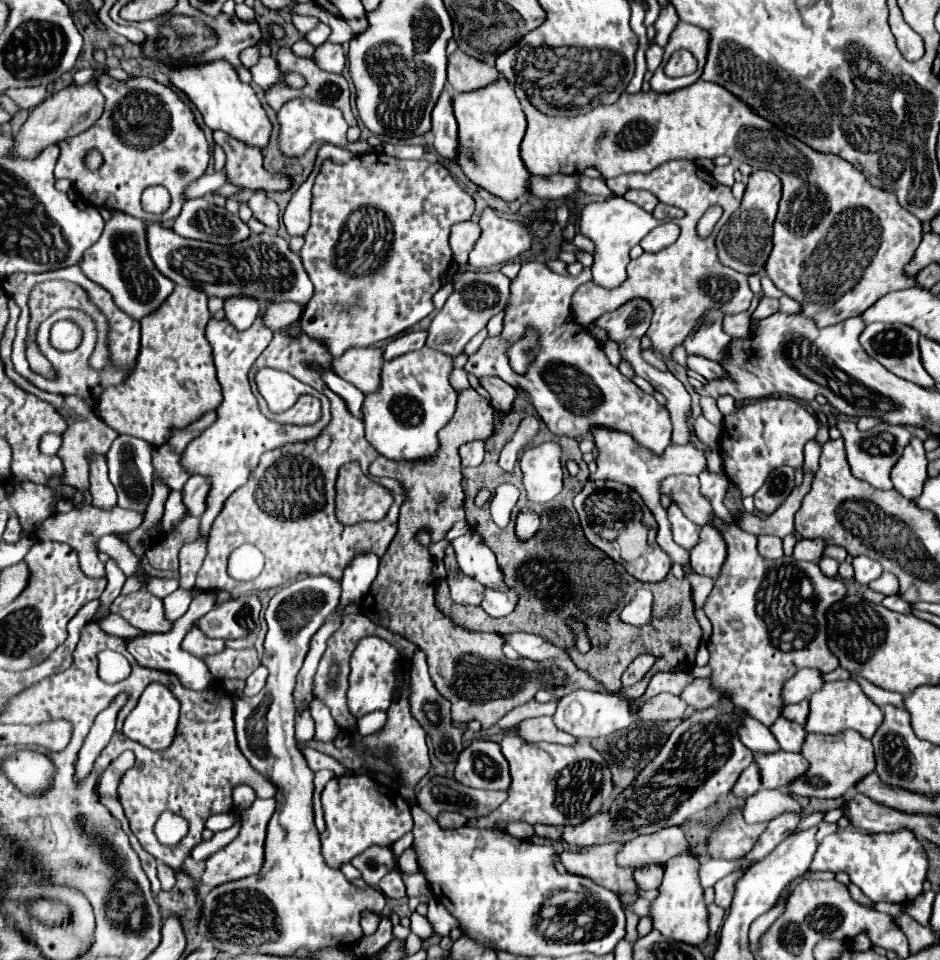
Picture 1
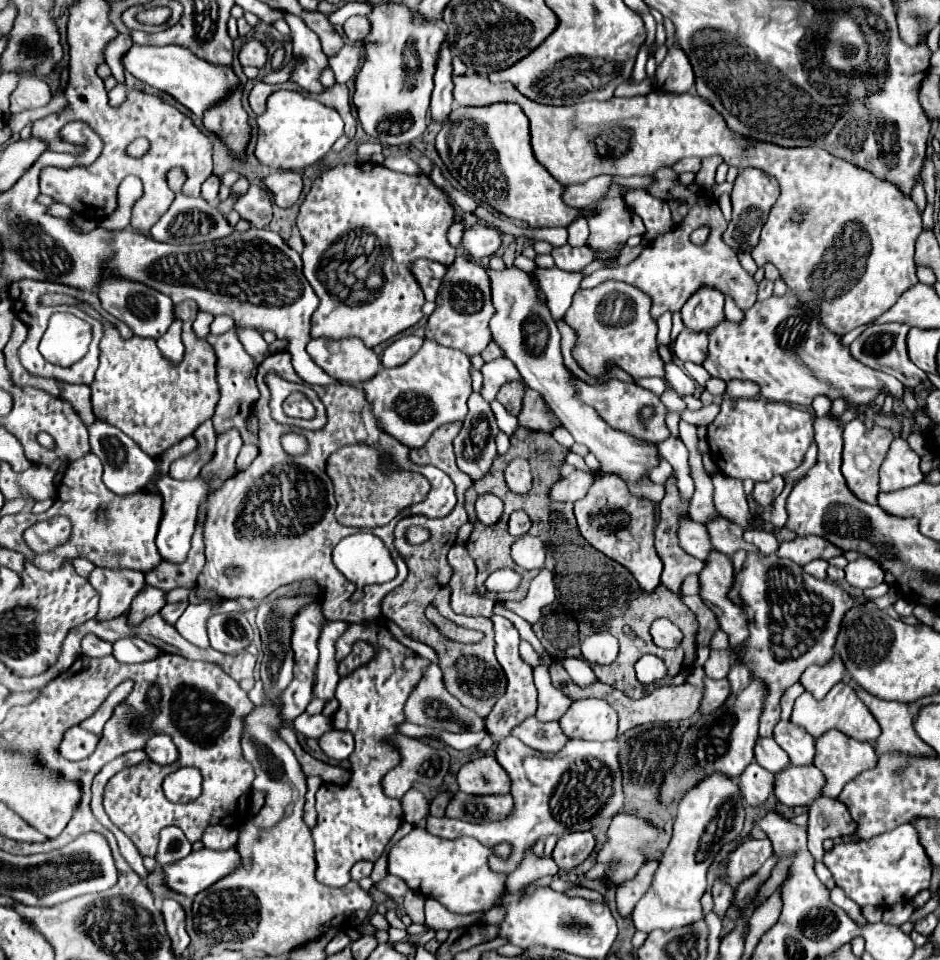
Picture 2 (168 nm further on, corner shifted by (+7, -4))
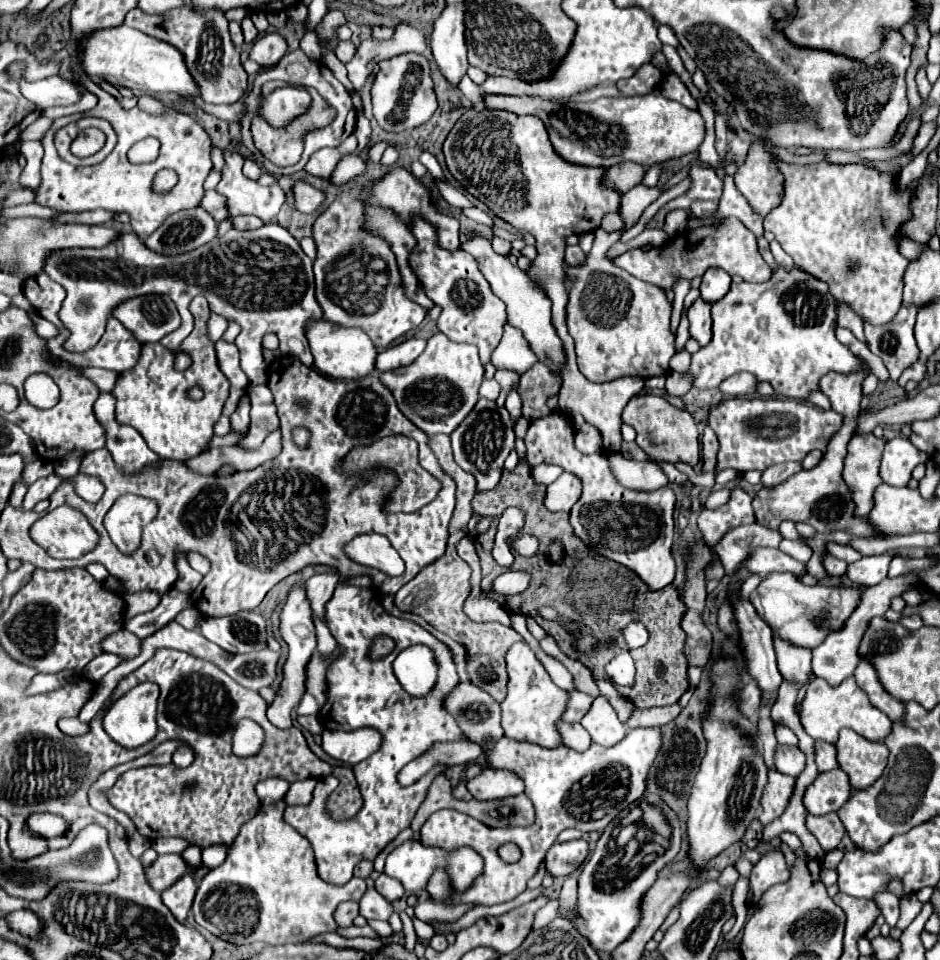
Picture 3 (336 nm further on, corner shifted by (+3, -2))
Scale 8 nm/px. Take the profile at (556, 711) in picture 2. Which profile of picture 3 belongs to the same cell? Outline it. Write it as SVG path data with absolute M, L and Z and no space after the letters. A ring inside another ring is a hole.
M571 692L571 698L569 698L569 710L565 712L565 722L581 722L581 718L587 714L587 710L591 708L593 704L593 696L589 694L583 694L583 692Z

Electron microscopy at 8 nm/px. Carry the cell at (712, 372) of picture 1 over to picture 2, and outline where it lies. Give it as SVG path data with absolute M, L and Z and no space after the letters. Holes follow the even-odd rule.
M681 332L679 338L675 340L673 354L681 362L693 362L693 364L703 364L707 356L707 336L695 334L695 332Z

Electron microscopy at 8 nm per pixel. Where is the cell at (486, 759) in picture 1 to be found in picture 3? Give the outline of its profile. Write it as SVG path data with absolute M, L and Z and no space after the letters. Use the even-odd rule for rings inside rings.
M485 768L479 776L467 782L467 790L475 800L497 800L507 796L519 796L523 794L525 786L523 782L509 770L493 770Z

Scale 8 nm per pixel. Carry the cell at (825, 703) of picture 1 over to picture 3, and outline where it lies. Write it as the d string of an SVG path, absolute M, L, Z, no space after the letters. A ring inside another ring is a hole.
M853 676L843 680L839 686L831 686L823 678L815 678L809 684L805 698L803 698L801 724L813 740L831 742L831 744L837 742L841 728L851 728L857 734L865 736L867 740L885 740L893 728L893 722L869 702L867 694L855 684Z

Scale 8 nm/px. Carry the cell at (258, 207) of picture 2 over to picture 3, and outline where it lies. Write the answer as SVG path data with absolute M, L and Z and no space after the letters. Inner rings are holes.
M223 150L225 166L223 166L223 178L217 184L217 192L227 198L227 210L231 216L239 214L253 214L259 216L263 222L275 220L279 214L283 202L285 202L285 192L279 186L263 188L261 184L249 180L243 176L243 154L235 150Z

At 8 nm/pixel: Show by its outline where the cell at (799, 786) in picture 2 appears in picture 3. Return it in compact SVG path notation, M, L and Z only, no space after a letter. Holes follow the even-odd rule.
M831 770L817 776L817 780L807 786L803 802L805 808L815 816L825 816L837 812L851 796L849 776L843 770Z

